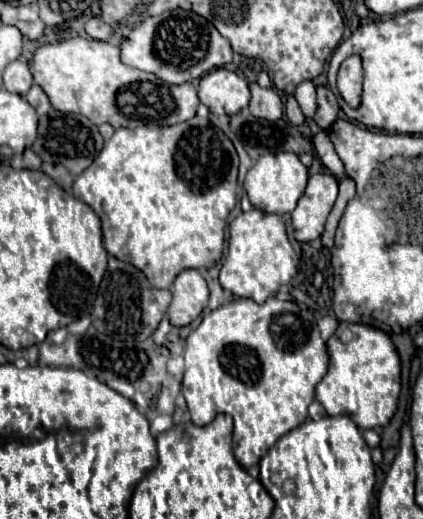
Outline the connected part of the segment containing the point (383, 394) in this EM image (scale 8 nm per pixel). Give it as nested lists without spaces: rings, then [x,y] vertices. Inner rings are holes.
[[[339,323],[327,341],[331,355],[329,371],[315,389],[315,400],[325,407],[329,417],[347,415],[361,429],[385,427],[397,411],[401,391],[401,365],[391,337],[379,329],[359,323]]]

